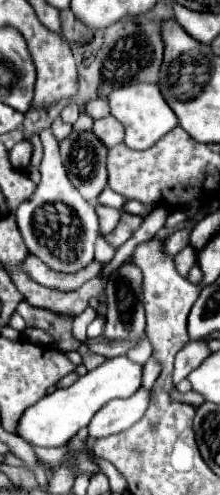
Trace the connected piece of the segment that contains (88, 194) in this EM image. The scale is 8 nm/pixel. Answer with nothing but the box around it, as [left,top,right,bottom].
[59,132,107,202]

